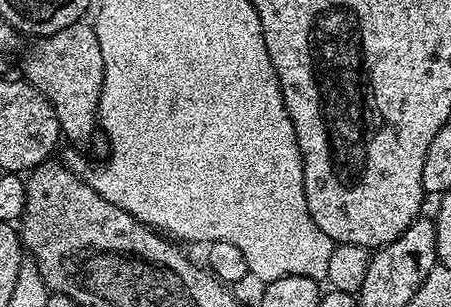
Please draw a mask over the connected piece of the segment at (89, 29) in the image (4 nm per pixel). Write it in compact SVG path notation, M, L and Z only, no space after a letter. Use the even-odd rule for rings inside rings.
M85 22L72 23L67 29L38 38L37 44L25 55L23 78L49 99L58 117L60 134L65 139L69 138L77 147L93 146L95 154L104 156L107 140L99 133L97 113L103 89L103 49L99 49L96 26Z

